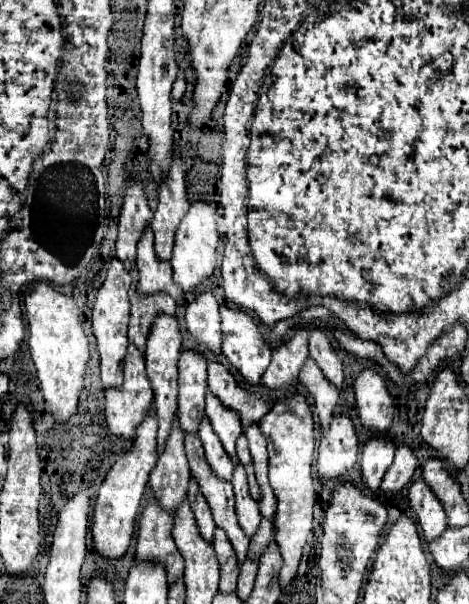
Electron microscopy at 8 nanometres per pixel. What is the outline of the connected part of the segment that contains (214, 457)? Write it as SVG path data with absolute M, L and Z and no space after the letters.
M207 415L203 417L201 421L201 427L199 427L199 437L203 441L203 447L205 447L205 457L207 457L207 463L211 465L211 469L225 481L231 481L231 475L233 475L233 467L235 463L231 461L229 453L223 449L219 437L215 435Z

